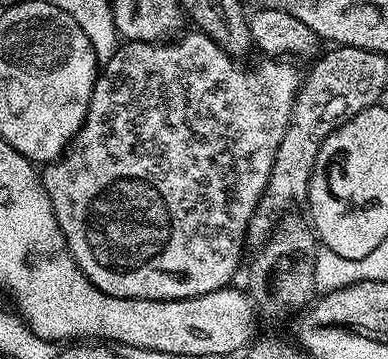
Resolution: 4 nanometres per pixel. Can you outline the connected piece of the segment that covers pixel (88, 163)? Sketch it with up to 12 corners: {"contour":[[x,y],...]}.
{"contour":[[128,41],[41,169],[103,293],[232,284],[301,84]]}

